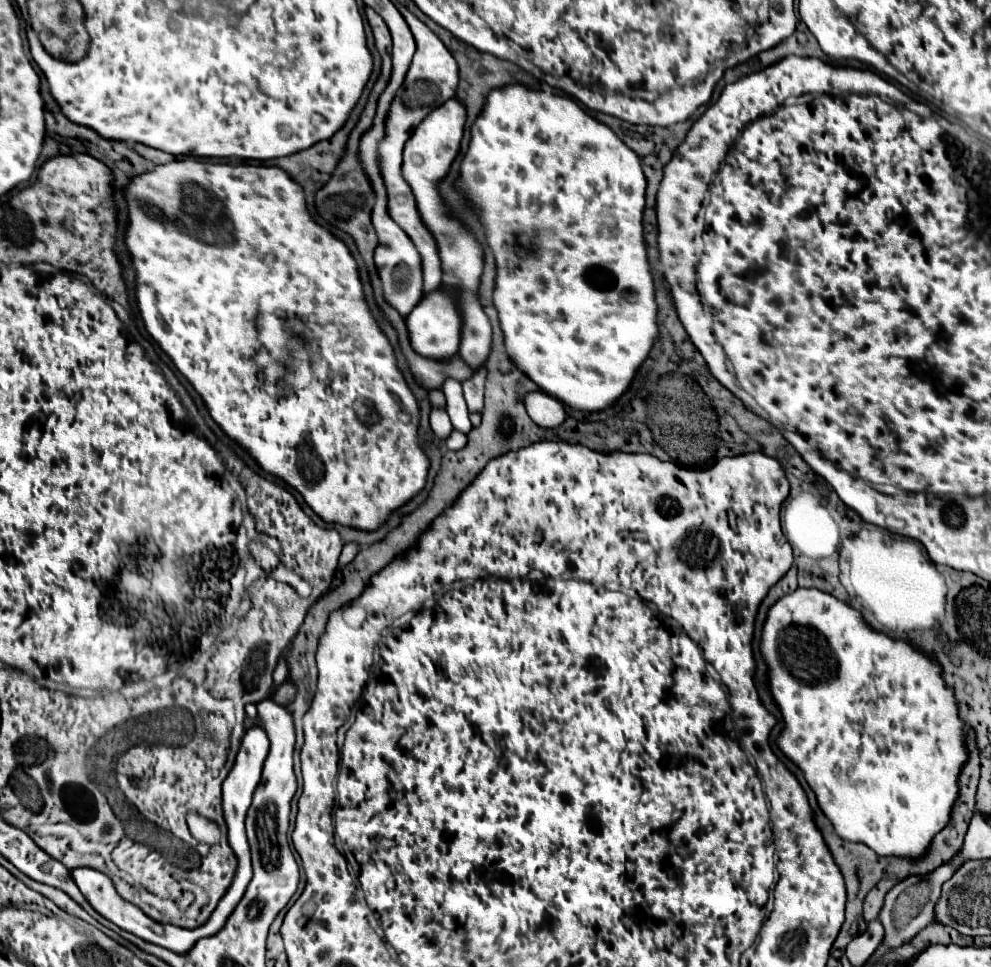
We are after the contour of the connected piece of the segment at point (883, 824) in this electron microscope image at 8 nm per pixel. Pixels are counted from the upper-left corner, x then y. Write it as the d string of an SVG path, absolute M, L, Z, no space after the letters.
M797 588L795 592L783 596L769 608L769 614L763 626L761 652L769 666L771 694L785 720L785 730L777 738L777 744L783 750L783 754L787 754L787 758L791 758L801 768L805 780L817 794L817 802L821 810L833 822L835 832L839 836L845 836L845 840L867 844L879 856L889 856L889 854L921 856L923 848L931 844L931 836L935 836L935 832L939 832L939 828L947 824L951 804L955 802L955 796L959 792L957 790L959 764L967 760L967 748L963 744L963 724L957 716L957 704L953 698L953 690L947 688L941 678L941 666L933 658L925 658L921 652L917 652L909 642L891 640L887 634L871 630L857 610L853 610L845 602L817 588Z

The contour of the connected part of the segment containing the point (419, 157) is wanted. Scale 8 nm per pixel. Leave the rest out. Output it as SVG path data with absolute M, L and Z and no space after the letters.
M451 98L439 108L435 108L411 134L411 138L405 144L403 150L403 178L409 184L415 202L417 212L431 232L431 236L437 242L441 268L443 268L443 280L441 284L447 288L453 288L459 296L457 298L457 310L461 312L461 344L459 344L459 358L469 366L471 372L479 372L479 368L487 362L489 350L491 350L491 324L485 316L481 304L479 304L479 276L483 272L483 248L481 244L467 232L459 222L449 220L443 214L441 200L437 196L435 184L447 174L453 158L459 152L459 142L463 138L463 126L465 126L465 112L463 106Z

